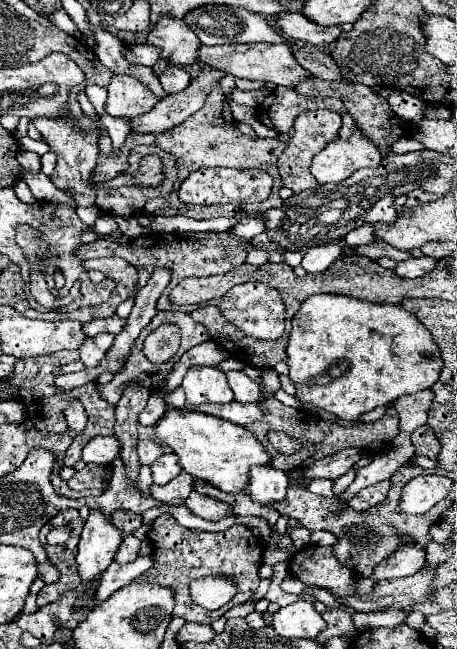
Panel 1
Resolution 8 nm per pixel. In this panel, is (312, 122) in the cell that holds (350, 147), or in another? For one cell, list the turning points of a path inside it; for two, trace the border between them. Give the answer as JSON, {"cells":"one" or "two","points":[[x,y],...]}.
{"cells":"two","points":[[320,185],[310,171],[313,158],[321,150],[323,150],[323,148],[325,148],[328,142],[331,142],[333,138],[338,137]]}

